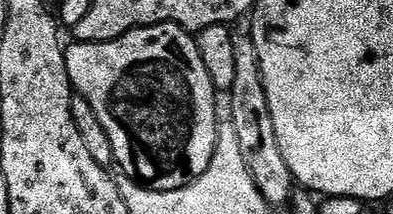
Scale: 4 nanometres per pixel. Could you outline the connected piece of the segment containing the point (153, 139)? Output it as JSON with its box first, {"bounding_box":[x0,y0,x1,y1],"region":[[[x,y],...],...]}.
{"bounding_box":[66,23,221,191],"region":[[[158,23],[152,27],[135,27],[129,33],[117,37],[113,41],[104,43],[75,41],[72,44],[72,47],[70,44],[66,48],[71,86],[78,94],[87,98],[89,105],[93,105],[93,113],[97,113],[98,119],[101,120],[101,125],[105,125],[105,133],[109,133],[109,141],[113,145],[118,170],[124,171],[129,178],[135,179],[144,187],[151,188],[152,191],[172,191],[189,185],[194,179],[201,177],[201,173],[205,173],[205,169],[209,169],[209,161],[213,161],[213,153],[217,145],[221,115],[220,112],[215,112],[217,92],[209,77],[209,72],[205,70],[205,61],[201,61],[201,53],[197,49],[195,35],[192,32],[185,30],[184,27],[178,27],[175,23]]]}

